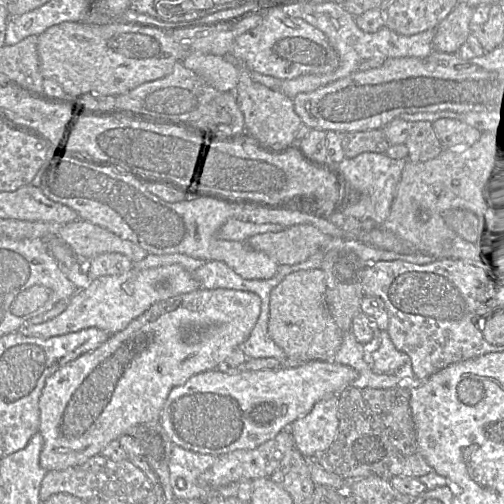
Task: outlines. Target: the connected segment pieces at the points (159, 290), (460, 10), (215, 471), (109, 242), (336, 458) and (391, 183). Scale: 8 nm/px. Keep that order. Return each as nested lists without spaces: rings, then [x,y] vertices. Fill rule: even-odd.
[[[178,264],[144,270],[130,270],[119,276],[90,279],[86,287],[77,290],[67,308],[58,316],[38,325],[25,324],[18,330],[30,337],[50,338],[95,327],[113,335],[125,329],[156,302],[200,289],[192,273]]]
[[[458,3],[450,14],[436,27],[433,49],[436,52],[458,53],[471,34],[470,21],[474,8]]]
[[[291,429],[282,430],[275,438],[268,440],[255,449],[240,449],[215,458],[213,465],[199,476],[199,485],[208,483],[212,487],[221,488],[230,483],[239,483],[243,479],[255,480],[270,477],[278,468],[285,454],[295,447]]]
[[[80,219],[60,226],[56,236],[84,262],[100,254],[121,253],[135,264],[149,254],[131,241]]]
[[[349,386],[338,393],[339,427],[332,445],[314,456],[323,470],[349,482],[369,476],[390,480],[393,477],[416,478],[433,472],[419,452],[410,409],[411,389],[395,386],[389,389],[357,388]]]
[[[364,152],[350,159],[345,157],[338,167],[346,186],[347,196],[339,210],[346,217],[372,219],[377,225],[381,225],[390,214],[402,171],[408,161],[408,158],[392,159],[386,153],[373,152]]]

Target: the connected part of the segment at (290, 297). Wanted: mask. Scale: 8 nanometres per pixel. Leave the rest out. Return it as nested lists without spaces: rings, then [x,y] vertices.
[[[309,269],[291,273],[277,285],[270,294],[268,334],[281,347],[286,356],[303,363],[311,361],[332,361],[343,341],[343,331],[335,323],[326,302],[325,273]]]

